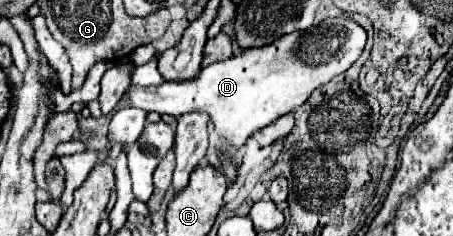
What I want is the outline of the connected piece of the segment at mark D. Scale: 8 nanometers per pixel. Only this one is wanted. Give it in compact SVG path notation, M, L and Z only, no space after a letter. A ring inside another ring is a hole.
M350 17L326 19L306 31L292 31L266 47L242 49L234 57L204 67L198 77L190 81L164 81L156 87L132 85L126 93L134 107L144 111L168 113L180 117L190 111L206 111L218 133L234 149L242 147L248 137L276 121L278 117L298 109L310 93L332 77L348 71L362 55L366 45L366 31Z

